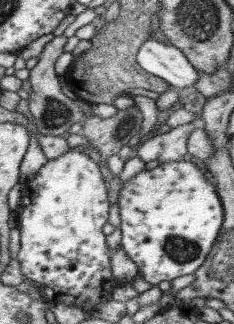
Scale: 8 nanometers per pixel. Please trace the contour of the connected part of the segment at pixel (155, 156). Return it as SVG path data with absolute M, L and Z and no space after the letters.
M192 114L192 122L171 128L166 133L158 133L142 143L139 142L132 153L136 154L144 163L156 161L160 164L166 161L180 161L187 152L188 134L201 124L200 114Z

